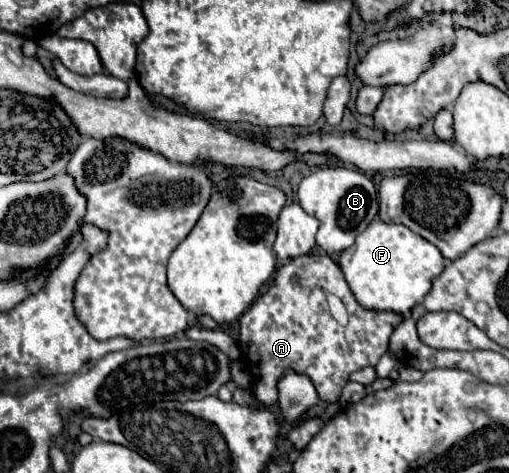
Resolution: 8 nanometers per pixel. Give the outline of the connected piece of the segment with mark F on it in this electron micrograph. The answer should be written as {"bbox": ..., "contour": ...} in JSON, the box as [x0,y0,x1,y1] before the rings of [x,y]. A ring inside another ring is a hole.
{"bbox":[338,219,446,315],"contour":[[[374,219],[356,237],[356,243],[342,251],[338,265],[350,291],[364,309],[408,315],[430,291],[432,279],[444,271],[446,263],[436,245],[428,243],[408,227]]]}

